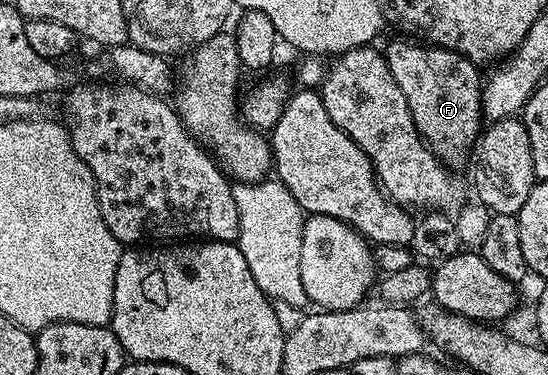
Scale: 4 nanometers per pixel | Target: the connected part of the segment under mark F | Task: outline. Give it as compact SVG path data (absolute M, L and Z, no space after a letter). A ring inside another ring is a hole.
M406 38L396 39L400 40L385 46L384 53L394 80L406 95L415 128L444 164L459 168L470 158L482 132L483 93L479 67L472 60L446 48Z

